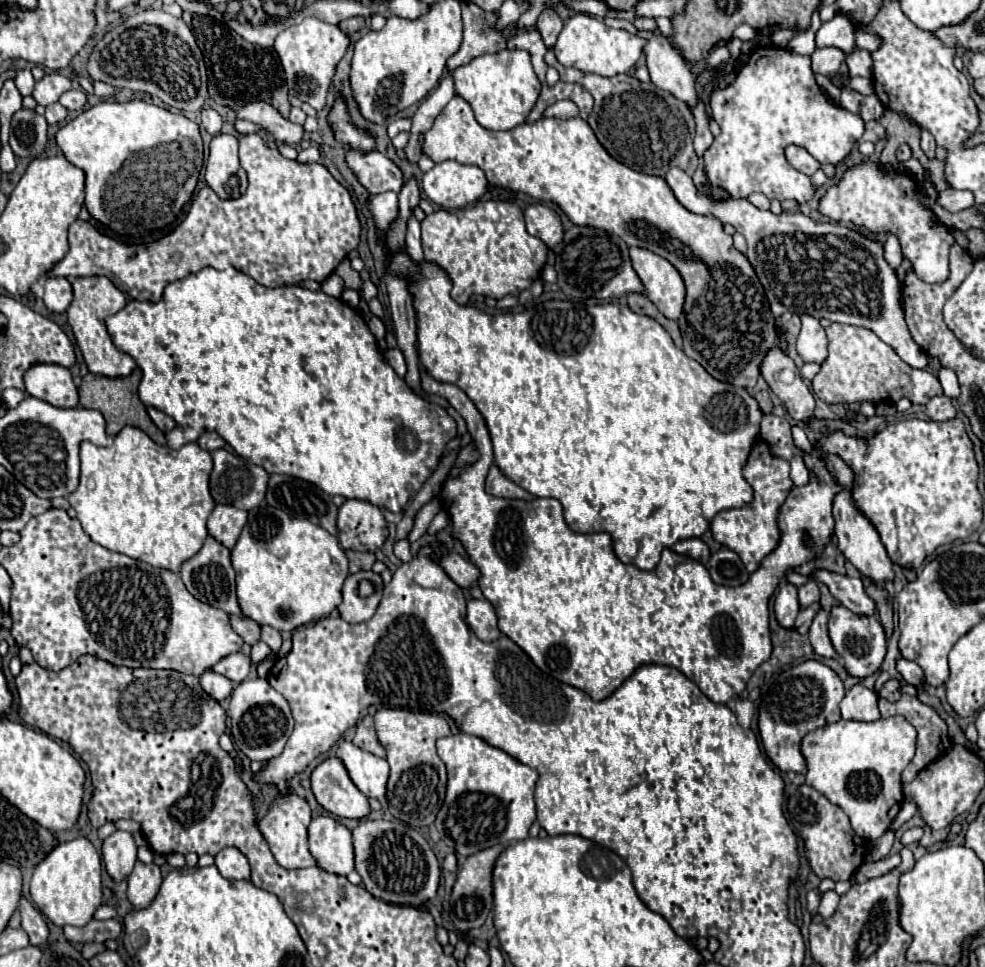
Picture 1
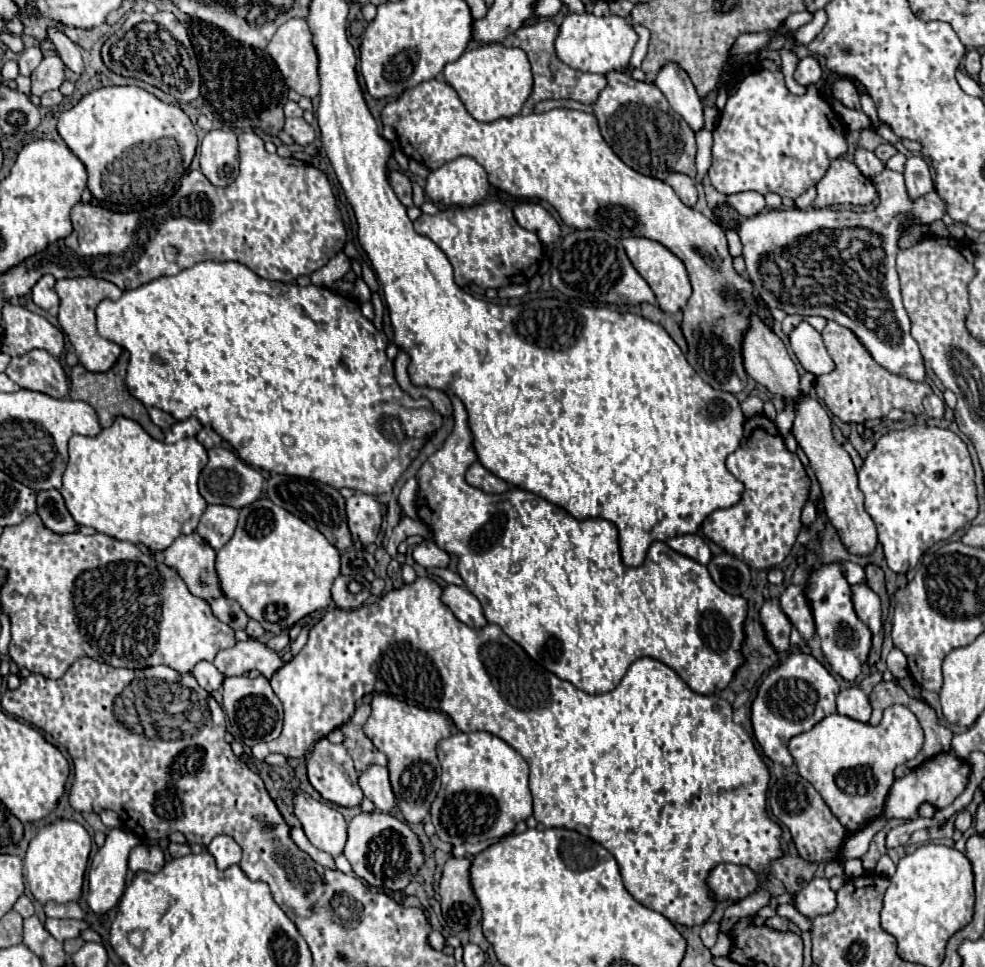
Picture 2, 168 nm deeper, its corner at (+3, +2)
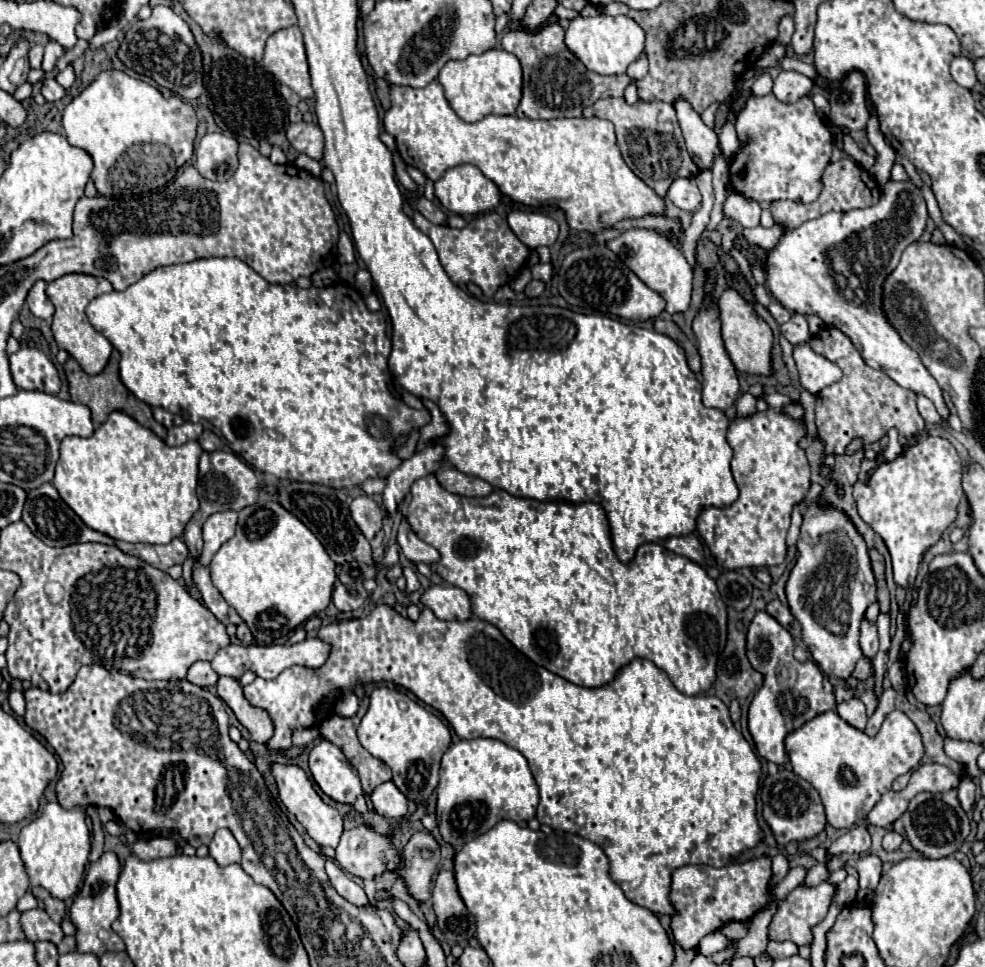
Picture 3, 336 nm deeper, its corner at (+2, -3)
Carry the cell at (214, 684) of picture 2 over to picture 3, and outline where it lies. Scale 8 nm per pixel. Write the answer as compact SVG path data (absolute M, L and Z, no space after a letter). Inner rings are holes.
M200 660L200 662L194 662L190 666L186 678L188 678L188 682L192 682L196 686L214 686L218 680L218 674L212 670L210 662Z

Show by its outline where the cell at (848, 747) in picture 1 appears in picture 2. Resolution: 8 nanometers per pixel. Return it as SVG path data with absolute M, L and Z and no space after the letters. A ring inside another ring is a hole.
M891 705L883 713L879 725L861 723L837 713L827 715L827 719L819 721L811 731L793 737L789 741L789 751L799 775L819 791L845 829L855 833L865 827L873 807L875 817L883 813L887 793L895 781L895 767L913 759L921 751L921 745L923 729L915 715L903 705Z

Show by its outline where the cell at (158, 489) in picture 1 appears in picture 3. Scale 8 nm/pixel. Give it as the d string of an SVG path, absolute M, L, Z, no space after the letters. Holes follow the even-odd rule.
M110 412L108 420L100 424L92 436L66 436L60 444L60 460L52 486L62 500L88 524L92 530L112 536L124 542L144 544L168 544L172 538L180 538L186 522L198 508L196 484L198 484L198 460L200 444L188 442L182 446L168 446L154 432L140 426L124 412Z

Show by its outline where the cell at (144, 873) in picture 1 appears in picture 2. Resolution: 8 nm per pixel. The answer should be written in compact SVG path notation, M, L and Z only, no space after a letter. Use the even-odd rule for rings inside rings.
M137 845L129 855L129 869L133 873L139 873L139 871L157 873L163 865L165 865L165 855L159 847Z

